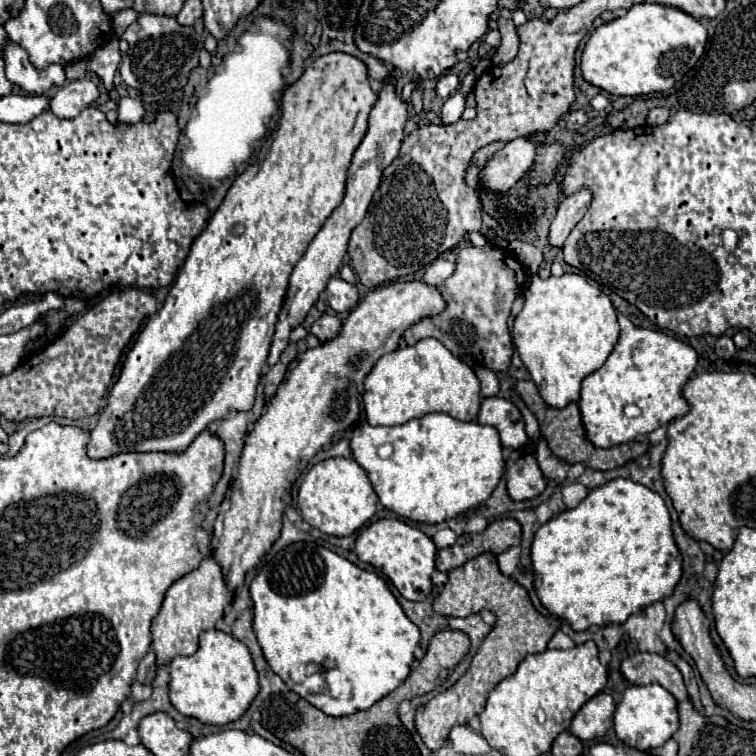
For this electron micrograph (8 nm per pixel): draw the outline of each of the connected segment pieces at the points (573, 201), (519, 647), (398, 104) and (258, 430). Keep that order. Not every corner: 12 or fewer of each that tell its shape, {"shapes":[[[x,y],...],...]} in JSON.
{"shapes":[[[587,189],[565,197],[549,227],[549,247],[563,247],[591,203]],[[493,553],[453,569],[433,609],[497,613],[467,673],[417,709],[437,751],[557,631]],[[389,71],[347,173],[341,205],[301,261],[275,327],[269,365],[343,263],[407,123]],[[367,293],[289,365],[245,437],[213,551],[241,591],[299,473],[361,419],[363,381],[445,301]]]}

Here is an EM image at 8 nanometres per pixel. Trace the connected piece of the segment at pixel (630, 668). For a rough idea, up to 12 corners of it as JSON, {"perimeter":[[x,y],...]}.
{"perimeter":[[635,653],[621,673],[689,699],[681,671],[663,655]]}

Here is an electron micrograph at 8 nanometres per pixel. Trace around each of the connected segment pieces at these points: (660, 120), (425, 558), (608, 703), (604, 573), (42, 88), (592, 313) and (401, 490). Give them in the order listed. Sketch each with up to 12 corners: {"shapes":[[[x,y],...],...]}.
{"shapes":[[[667,107],[649,111],[647,125],[657,127],[669,119]],[[401,519],[355,541],[359,561],[409,601],[431,589],[437,547]],[[599,693],[579,709],[571,733],[599,739],[613,725],[613,697]],[[591,489],[539,527],[533,585],[575,631],[669,597],[659,493]],[[5,47],[7,79],[31,95],[65,83],[65,69],[39,71],[27,51]],[[577,273],[531,275],[513,341],[545,403],[619,339],[617,311]],[[429,413],[351,429],[379,501],[427,525],[507,473],[499,431]]]}

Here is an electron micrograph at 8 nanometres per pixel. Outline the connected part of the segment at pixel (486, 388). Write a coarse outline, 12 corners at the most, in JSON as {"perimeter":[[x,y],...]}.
{"perimeter":[[487,367],[475,369],[481,395],[493,397],[499,393],[497,375]]}

